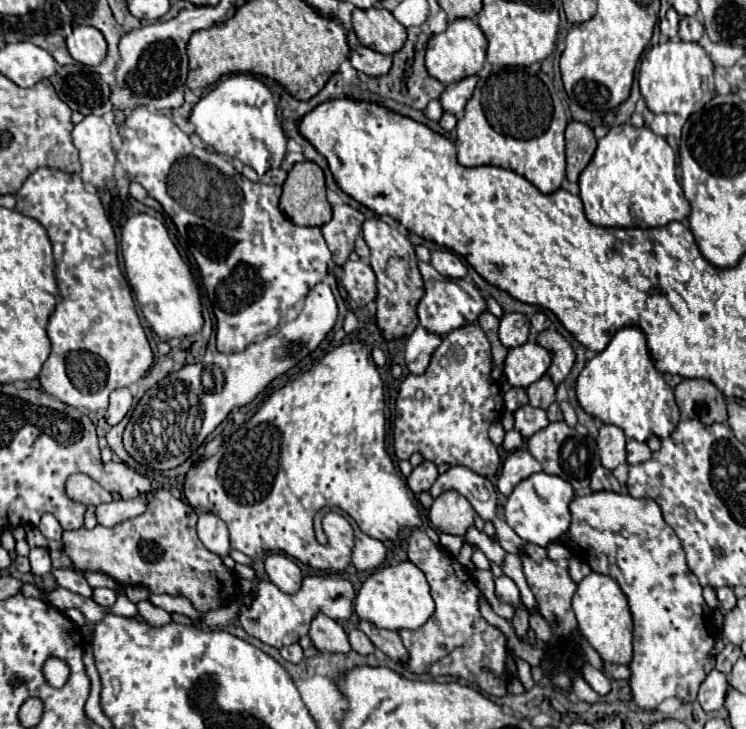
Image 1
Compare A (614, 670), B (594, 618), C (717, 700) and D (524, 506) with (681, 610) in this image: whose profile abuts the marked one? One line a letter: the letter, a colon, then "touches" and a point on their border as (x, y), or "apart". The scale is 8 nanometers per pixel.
A: touches (629, 671)
B: touches (628, 607)
C: touches (702, 682)
D: touches (570, 518)

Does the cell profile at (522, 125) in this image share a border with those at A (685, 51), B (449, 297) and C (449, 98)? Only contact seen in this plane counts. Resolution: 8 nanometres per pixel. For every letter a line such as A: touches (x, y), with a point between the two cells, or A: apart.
A: apart
B: apart
C: touches (464, 108)

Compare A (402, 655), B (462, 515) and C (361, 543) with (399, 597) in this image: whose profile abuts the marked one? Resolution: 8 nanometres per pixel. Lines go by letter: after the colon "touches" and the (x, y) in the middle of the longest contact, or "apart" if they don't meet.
A: touches (378, 627)
B: apart
C: touches (378, 568)

